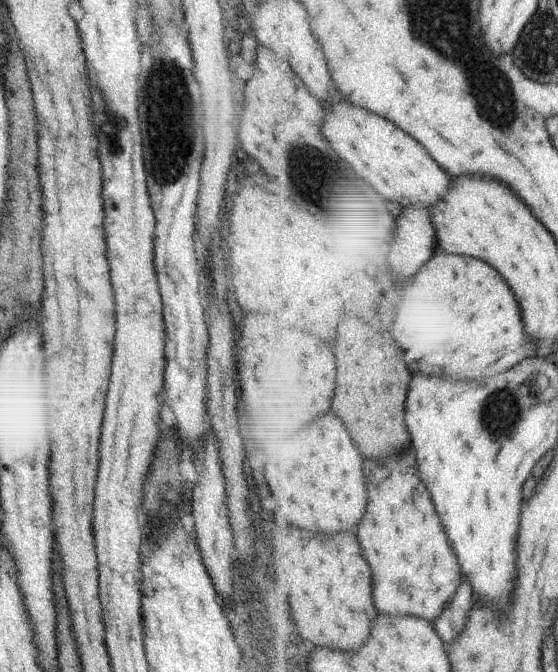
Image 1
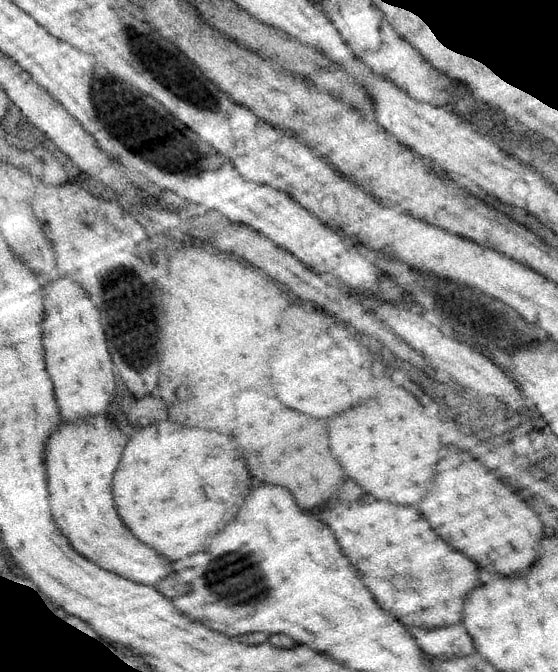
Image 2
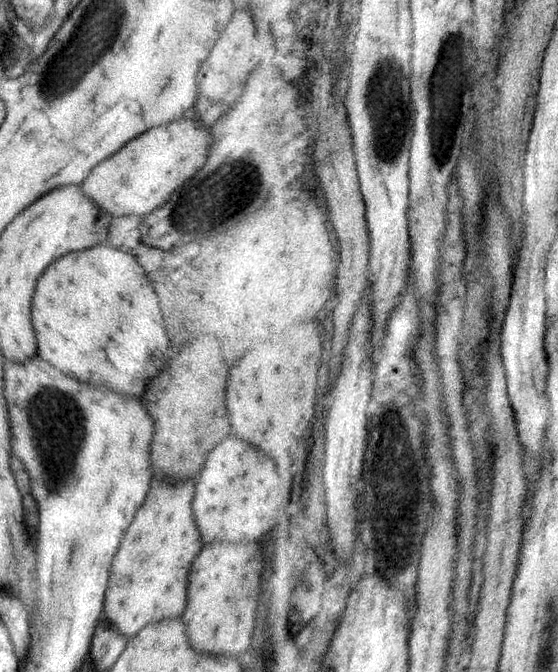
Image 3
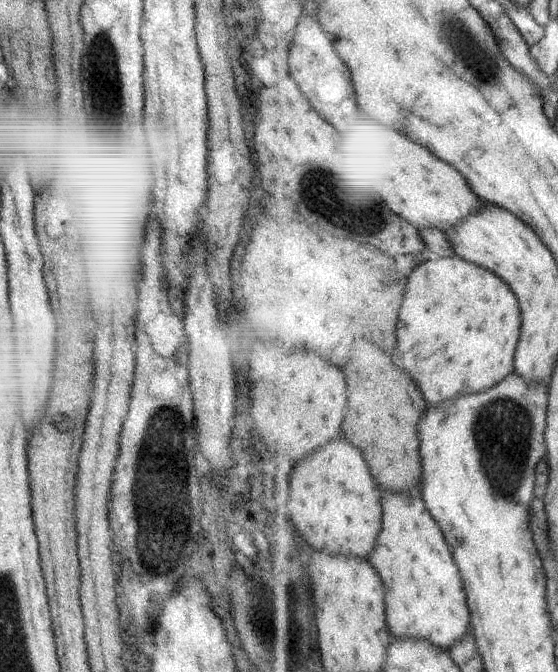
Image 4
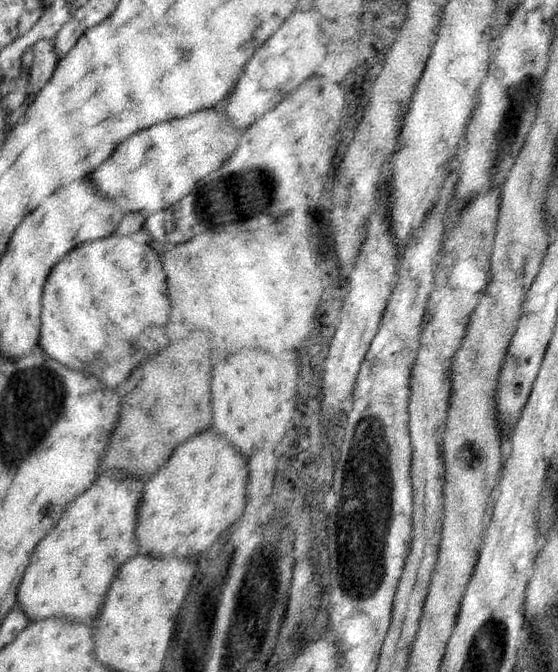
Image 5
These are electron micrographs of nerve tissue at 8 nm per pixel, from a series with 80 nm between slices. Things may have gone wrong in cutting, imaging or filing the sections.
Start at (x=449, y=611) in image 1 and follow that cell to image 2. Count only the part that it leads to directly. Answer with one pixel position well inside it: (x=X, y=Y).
(x=448, y=643)

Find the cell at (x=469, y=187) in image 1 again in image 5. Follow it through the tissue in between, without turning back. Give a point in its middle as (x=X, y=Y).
(x=70, y=215)

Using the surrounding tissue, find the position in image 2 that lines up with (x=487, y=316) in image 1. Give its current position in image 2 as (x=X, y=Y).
(x=155, y=508)

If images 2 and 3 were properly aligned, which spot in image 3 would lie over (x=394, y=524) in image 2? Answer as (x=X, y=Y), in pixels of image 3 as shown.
(x=184, y=527)

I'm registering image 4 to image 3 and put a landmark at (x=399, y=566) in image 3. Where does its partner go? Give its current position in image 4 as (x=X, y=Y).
(x=157, y=556)

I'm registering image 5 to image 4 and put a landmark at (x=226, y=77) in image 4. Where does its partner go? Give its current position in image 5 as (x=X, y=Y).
(x=391, y=83)

